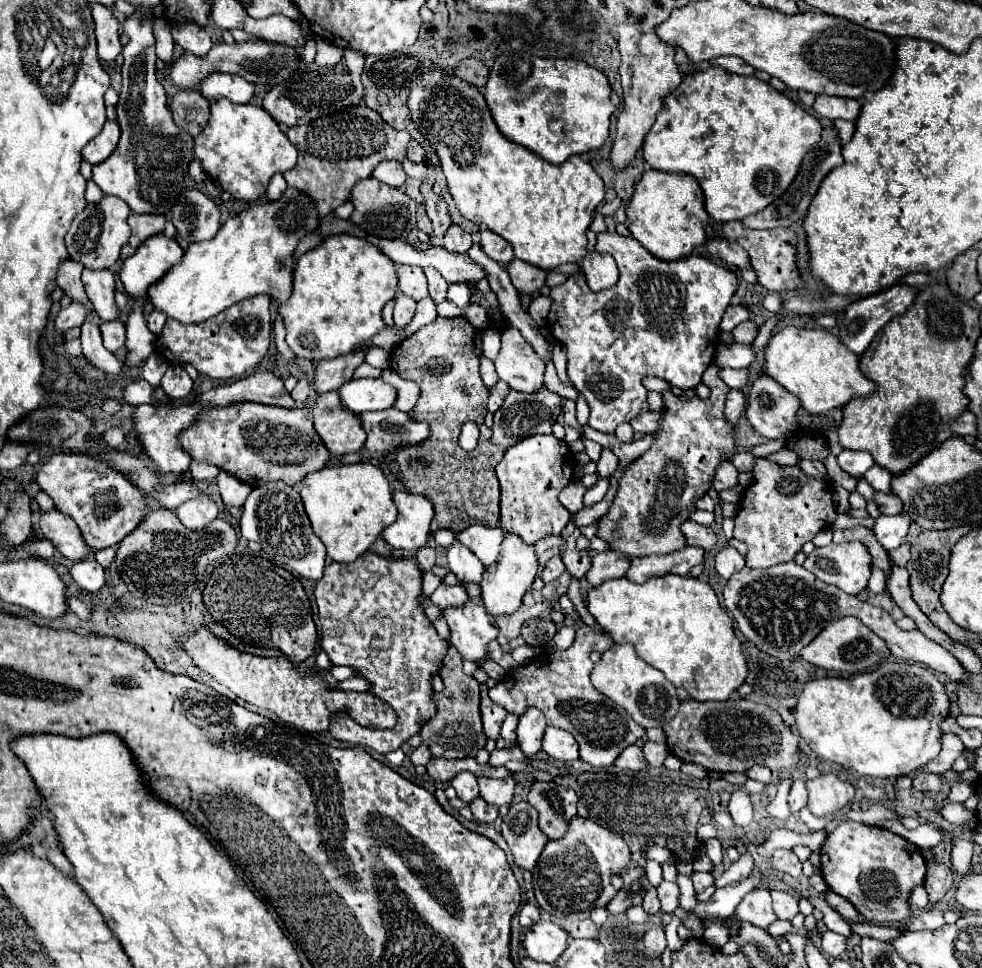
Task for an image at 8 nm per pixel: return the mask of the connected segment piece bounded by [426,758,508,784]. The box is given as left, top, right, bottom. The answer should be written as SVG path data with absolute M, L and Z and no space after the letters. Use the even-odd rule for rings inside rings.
M430 758L428 776L436 782L450 782L458 772L468 770L476 776L490 776L490 778L504 778L508 770L504 766L490 766L490 764L478 764L476 758L464 758L464 760L444 760L444 758Z

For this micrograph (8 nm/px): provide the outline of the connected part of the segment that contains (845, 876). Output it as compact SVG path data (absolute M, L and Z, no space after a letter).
M844 820L822 846L822 874L828 888L850 900L866 920L876 920L882 926L910 916L908 896L916 884L924 882L924 872L926 862L920 848L886 828Z

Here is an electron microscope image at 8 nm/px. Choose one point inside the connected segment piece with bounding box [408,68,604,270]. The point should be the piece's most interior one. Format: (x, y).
(543, 210)

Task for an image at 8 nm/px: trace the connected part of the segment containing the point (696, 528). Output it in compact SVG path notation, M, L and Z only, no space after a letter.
M688 520L688 522L684 522L682 530L684 530L684 536L688 540L688 546L698 546L702 550L714 550L716 548L718 538L716 538L712 528L700 526L700 524Z

